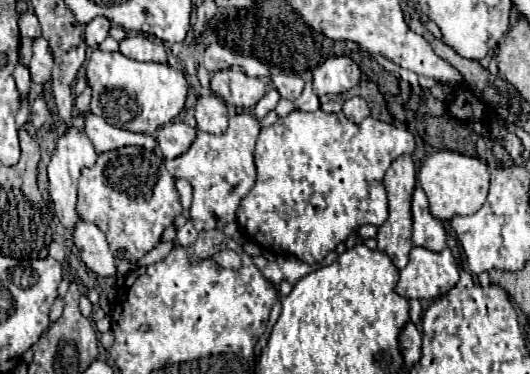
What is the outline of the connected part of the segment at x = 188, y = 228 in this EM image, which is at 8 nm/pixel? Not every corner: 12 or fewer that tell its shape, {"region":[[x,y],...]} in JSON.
{"region":[[188,219],[178,229],[176,245],[192,245],[198,237],[192,221]]}

